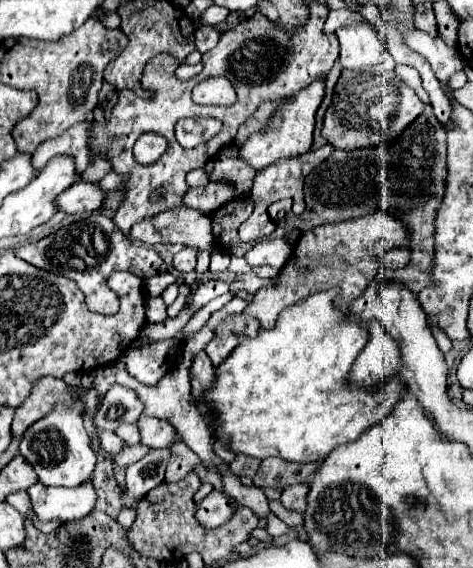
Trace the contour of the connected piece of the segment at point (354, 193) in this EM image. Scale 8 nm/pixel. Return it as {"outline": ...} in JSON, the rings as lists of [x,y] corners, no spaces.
{"outline":[[[427,105],[425,111],[417,117],[417,121],[413,121],[413,125],[409,125],[409,129],[405,129],[405,133],[397,141],[387,145],[383,151],[381,147],[369,147],[361,151],[333,151],[317,169],[313,169],[313,173],[309,173],[309,177],[305,177],[305,211],[290,221],[277,220],[277,229],[269,237],[283,239],[290,229],[299,229],[301,233],[305,233],[323,223],[333,223],[333,221],[337,223],[337,221],[361,217],[375,209],[385,209],[393,215],[399,215],[409,225],[413,237],[411,241],[413,261],[401,271],[383,273],[383,277],[397,277],[405,281],[413,293],[419,293],[423,285],[431,283],[429,277],[433,267],[433,215],[437,211],[437,205],[441,205],[445,193],[445,177],[447,177],[445,159],[447,159],[447,135],[441,123],[437,121],[437,117],[433,115],[433,107]]]}

